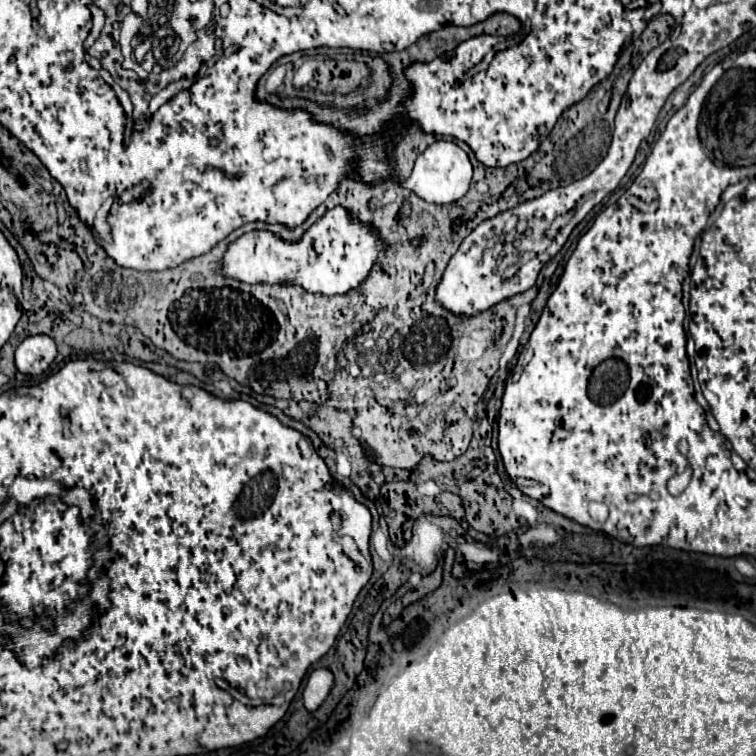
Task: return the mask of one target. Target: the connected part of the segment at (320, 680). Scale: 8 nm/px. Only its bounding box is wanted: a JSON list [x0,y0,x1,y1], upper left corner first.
[303,669,333,711]

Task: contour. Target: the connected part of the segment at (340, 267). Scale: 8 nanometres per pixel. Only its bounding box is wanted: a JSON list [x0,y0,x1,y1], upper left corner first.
[219,205,387,295]

